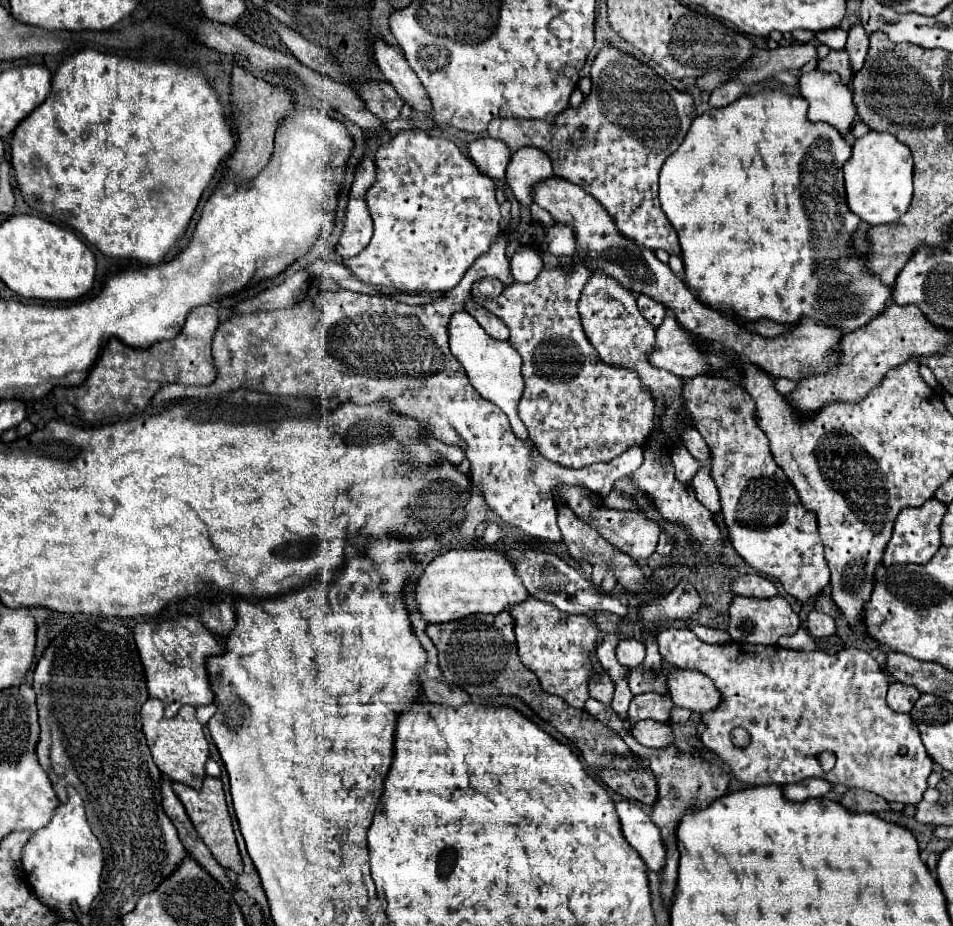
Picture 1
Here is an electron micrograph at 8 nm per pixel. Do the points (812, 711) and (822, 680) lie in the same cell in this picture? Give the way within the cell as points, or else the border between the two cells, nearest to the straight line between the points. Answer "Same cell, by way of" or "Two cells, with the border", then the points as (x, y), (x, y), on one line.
Same cell, by way of (809, 698)

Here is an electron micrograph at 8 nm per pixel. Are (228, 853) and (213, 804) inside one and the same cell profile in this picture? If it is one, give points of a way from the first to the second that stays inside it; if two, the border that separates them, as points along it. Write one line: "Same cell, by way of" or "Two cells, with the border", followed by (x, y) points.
Same cell, by way of (226, 827)

